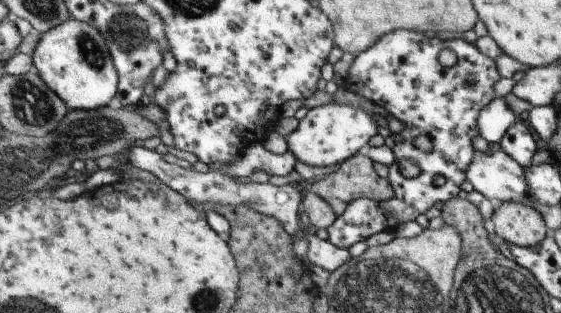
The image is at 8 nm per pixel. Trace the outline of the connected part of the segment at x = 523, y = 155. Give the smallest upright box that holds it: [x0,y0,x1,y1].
[498,121,537,168]

